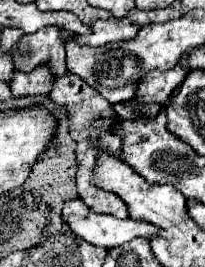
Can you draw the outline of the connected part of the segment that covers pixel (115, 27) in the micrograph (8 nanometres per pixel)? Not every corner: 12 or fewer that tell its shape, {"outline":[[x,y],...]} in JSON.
{"outline":[[107,19],[91,25],[87,37],[63,33],[81,45],[101,47],[133,39],[141,25],[129,19]]}

